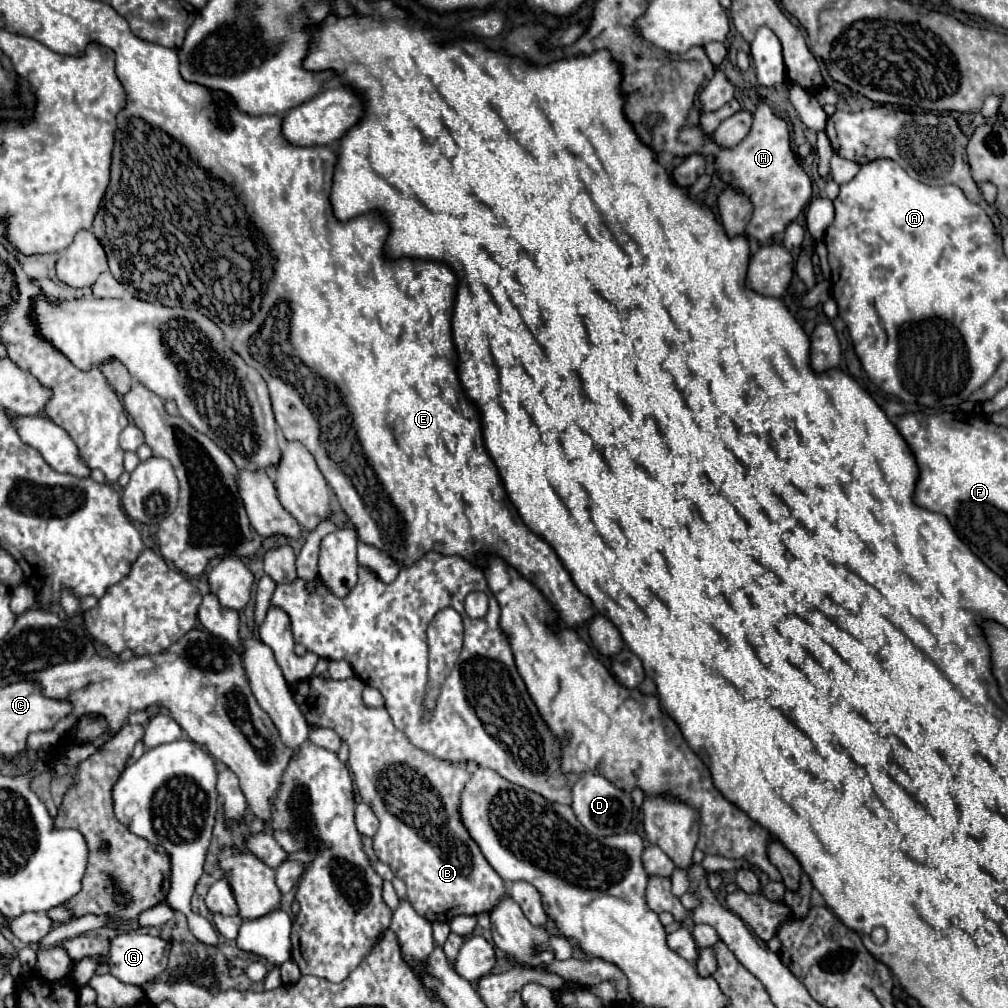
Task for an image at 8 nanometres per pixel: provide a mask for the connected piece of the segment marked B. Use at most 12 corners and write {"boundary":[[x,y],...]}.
{"boundary":[[359,677],[291,685],[349,747],[377,859],[427,921],[507,897],[457,819],[465,763],[413,747]]}

